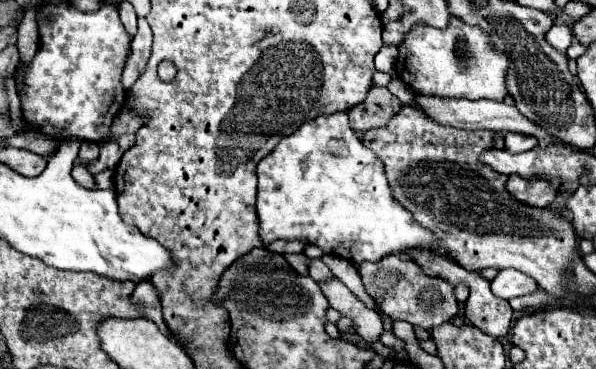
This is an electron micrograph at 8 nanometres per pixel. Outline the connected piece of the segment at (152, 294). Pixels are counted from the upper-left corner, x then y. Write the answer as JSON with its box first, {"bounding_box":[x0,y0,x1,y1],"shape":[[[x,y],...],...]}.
{"bounding_box":[132,280,170,336],"shape":[[[144,280],[144,282],[136,284],[136,288],[134,288],[134,292],[132,292],[132,304],[136,304],[138,310],[142,310],[144,318],[154,320],[156,326],[162,330],[162,334],[170,336],[170,334],[168,334],[168,328],[166,328],[166,324],[164,324],[164,318],[162,318],[162,308],[160,308],[158,294],[156,294],[156,290],[152,288],[150,280]]]}

